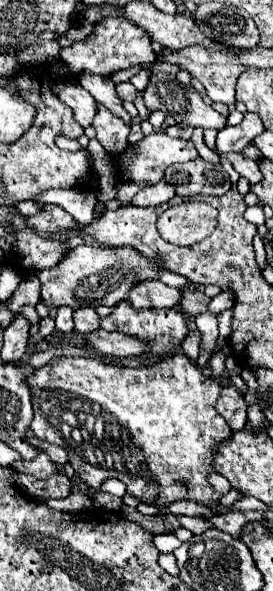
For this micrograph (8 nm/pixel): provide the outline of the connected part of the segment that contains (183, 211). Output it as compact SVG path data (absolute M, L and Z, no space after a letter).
M188 201L166 209L158 217L158 231L172 245L190 247L216 229L218 211L202 201Z

